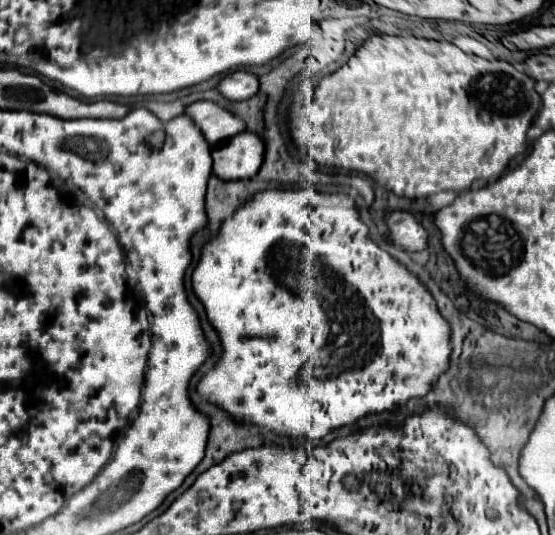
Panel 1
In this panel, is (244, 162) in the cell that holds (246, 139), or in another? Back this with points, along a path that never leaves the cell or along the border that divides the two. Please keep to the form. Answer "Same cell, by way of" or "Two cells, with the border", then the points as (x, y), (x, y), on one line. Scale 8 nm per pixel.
Same cell, by way of (246, 158)

